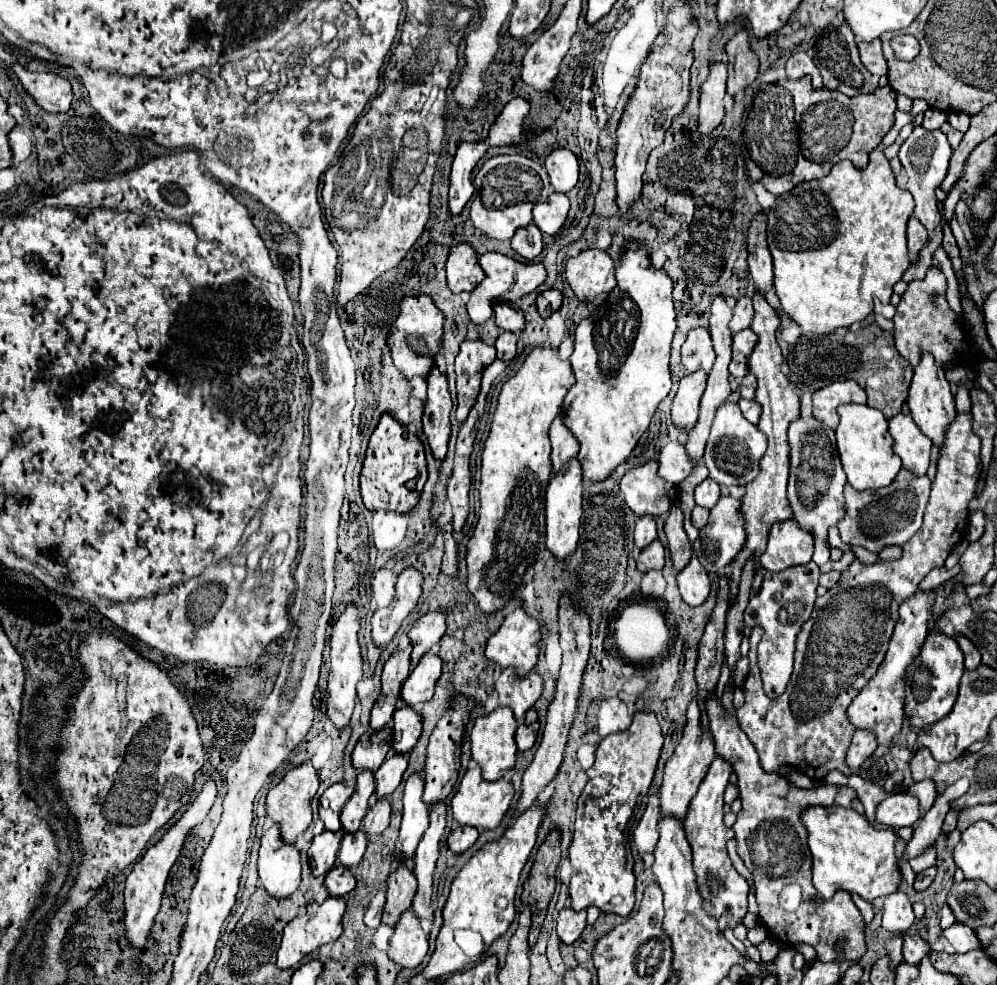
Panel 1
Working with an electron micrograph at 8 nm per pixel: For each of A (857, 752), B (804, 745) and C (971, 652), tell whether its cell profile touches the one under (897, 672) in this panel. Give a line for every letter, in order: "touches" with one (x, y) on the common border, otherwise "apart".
A: touches (872, 733)
B: touches (880, 663)
C: apart

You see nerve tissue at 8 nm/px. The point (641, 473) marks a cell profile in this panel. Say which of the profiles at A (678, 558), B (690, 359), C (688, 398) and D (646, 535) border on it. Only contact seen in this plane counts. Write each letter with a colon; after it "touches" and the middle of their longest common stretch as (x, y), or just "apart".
A: touches (670, 509)
B: apart
C: apart
D: touches (646, 514)

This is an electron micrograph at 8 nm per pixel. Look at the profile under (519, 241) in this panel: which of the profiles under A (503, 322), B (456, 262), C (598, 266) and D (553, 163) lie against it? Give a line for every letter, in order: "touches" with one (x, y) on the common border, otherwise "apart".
A: apart
B: apart
C: apart
D: apart

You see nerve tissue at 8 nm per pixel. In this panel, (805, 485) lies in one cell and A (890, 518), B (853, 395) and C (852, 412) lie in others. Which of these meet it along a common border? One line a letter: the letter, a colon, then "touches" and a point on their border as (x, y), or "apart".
A: touches (845, 504)
B: touches (823, 423)
C: touches (840, 460)

